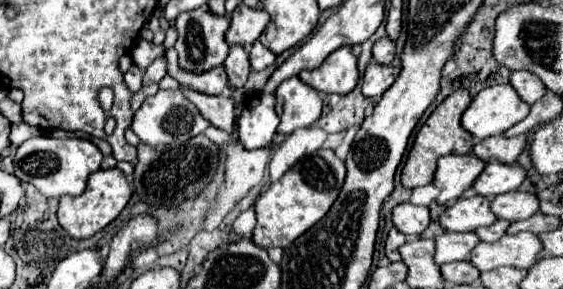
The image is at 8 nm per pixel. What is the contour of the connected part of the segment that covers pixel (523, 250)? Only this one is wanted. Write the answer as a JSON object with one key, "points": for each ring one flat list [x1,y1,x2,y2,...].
{"points":[[517,233,503,235,499,243,479,243,469,261,483,273,497,267,515,267,529,269,537,261,537,253,541,251,541,243,533,233]]}

